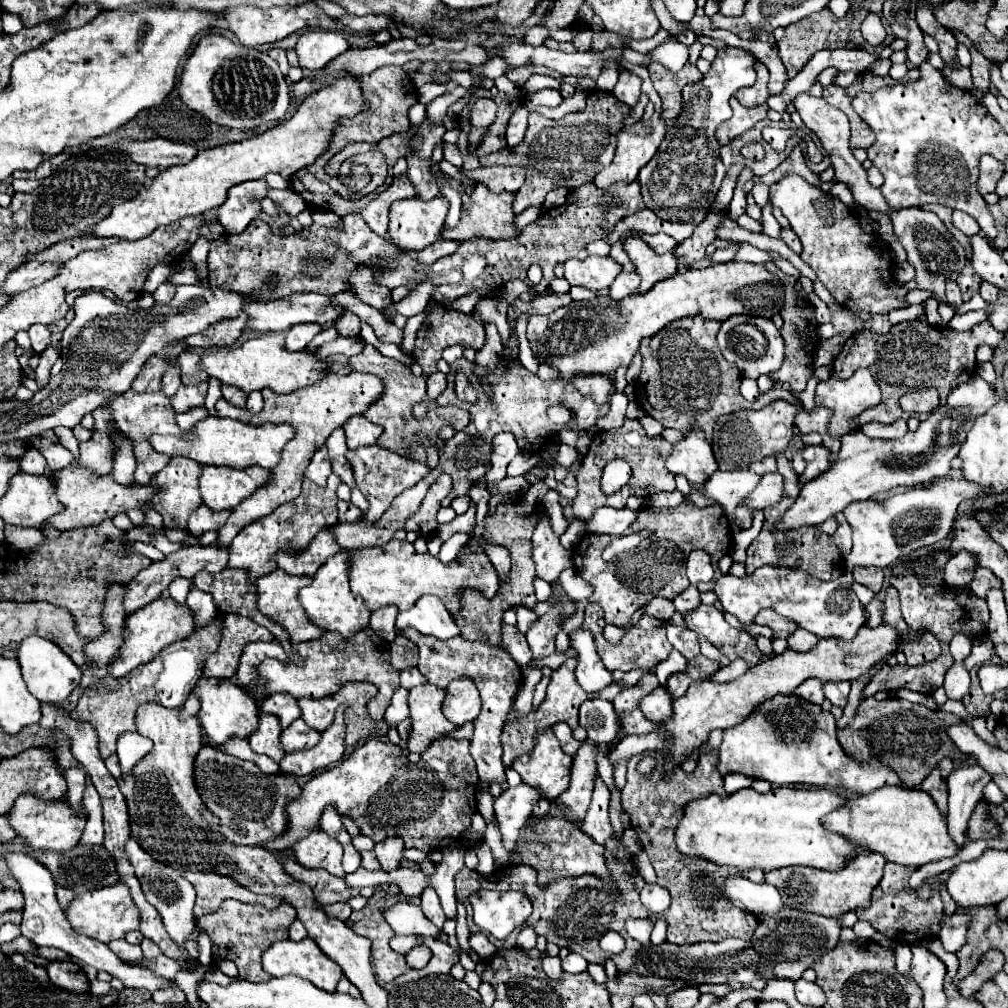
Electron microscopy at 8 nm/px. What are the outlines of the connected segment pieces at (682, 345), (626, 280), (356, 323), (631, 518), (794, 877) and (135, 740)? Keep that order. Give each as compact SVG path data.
M699 316L679 318L659 330L653 338L641 340L641 356L643 356L643 370L635 382L637 398L645 406L645 412L659 420L665 428L675 428L679 432L687 432L693 426L705 432L707 442L711 442L711 432L715 420L723 414L741 410L741 408L763 408L777 398L785 398L793 402L795 396L781 386L765 392L757 402L747 402L739 394L741 374L727 362L715 342L721 322L705 320Z
M621 272L615 278L613 286L609 288L609 296L613 300L623 300L623 298L635 294L637 288L639 288L639 284L641 284L641 278L639 278L637 272Z
M345 312L345 316L339 318L339 322L335 322L335 328L341 336L357 338L361 332L361 320L353 312Z
M599 508L595 516L587 522L591 534L615 534L621 536L633 522L637 520L637 512L629 508Z
M869 852L869 854L853 856L837 872L793 866L793 868L779 868L779 870L767 872L765 874L765 882L779 890L781 900L785 902L785 906L799 908L803 912L815 912L815 914L821 914L821 916L839 918L841 914L849 912L849 910L857 910L857 908L867 908L869 906L871 892L881 882L883 866L885 866L885 858L881 854L871 854Z
M127 732L121 734L117 742L117 756L121 760L121 770L123 774L129 774L131 768L153 748L153 742L137 732Z

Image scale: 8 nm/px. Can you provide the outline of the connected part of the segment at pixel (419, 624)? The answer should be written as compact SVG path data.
M423 596L415 602L411 610L399 612L397 628L405 628L405 626L413 626L421 634L435 636L441 640L447 640L459 634L459 626L455 624L451 612L435 596Z

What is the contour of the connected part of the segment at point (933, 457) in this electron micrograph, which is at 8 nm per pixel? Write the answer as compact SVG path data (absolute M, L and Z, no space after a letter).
M971 378L969 382L955 386L947 400L949 412L947 406L935 408L929 418L919 424L917 432L905 434L901 440L877 440L865 436L861 430L843 434L839 456L829 456L831 468L805 482L799 498L791 510L787 510L783 522L779 522L779 528L819 526L851 502L873 498L873 494L897 486L921 486L933 482L935 478L947 476L951 470L949 464L957 456L963 438L967 436L975 418L983 416L997 402L997 392L983 378Z

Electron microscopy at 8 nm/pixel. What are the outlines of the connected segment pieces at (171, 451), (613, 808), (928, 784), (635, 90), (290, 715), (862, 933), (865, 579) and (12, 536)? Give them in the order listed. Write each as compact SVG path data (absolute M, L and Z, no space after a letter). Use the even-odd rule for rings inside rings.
M209 416L201 420L193 430L195 442L183 442L177 436L159 436L151 438L151 446L167 454L169 458L173 456L185 456L191 458L203 466L213 464L213 466L231 466L231 468L247 468L247 466L261 466L267 470L273 470L279 460L281 460L281 450L285 444L295 436L295 428L291 424L263 424L263 426L253 426L253 424L243 424L237 420L229 418L215 418Z
M615 762L613 764L613 780L615 780L615 792L611 794L611 804L609 804L609 816L611 816L611 826L613 826L613 836L607 840L605 844L605 862L607 862L607 870L609 870L609 880L615 882L615 886L611 886L609 880L597 878L593 874L583 874L577 878L563 878L553 882L547 888L539 888L537 886L537 872L531 866L523 866L523 864L515 864L515 866L505 866L503 870L491 874L491 876L481 876L475 870L463 868L457 876L455 876L455 896L457 900L464 903L467 912L467 922L472 932L477 932L479 928L473 921L473 909L468 902L469 894L481 890L481 888L489 888L489 890L515 890L515 892L523 892L531 904L533 904L533 914L527 918L525 926L533 928L537 934L545 936L547 942L553 942L557 946L567 946L571 952L581 954L585 960L589 962L597 962L603 964L607 954L599 948L599 940L605 932L615 930L619 932L625 940L627 940L627 948L617 954L611 956L615 960L615 966L619 972L631 968L635 964L637 952L641 948L641 944L635 944L635 948L631 948L629 942L629 934L625 930L625 922L629 918L645 918L649 912L643 908L643 904L639 902L639 890L645 884L643 876L637 872L633 856L625 850L625 846L621 844L621 836L623 836L623 824L619 820L623 808L621 808L621 790L625 786L625 766L627 762ZM617 890L617 892L615 892ZM631 910L639 912L633 914Z
M943 758L939 766L921 782L921 790L927 792L931 798L935 798L935 804L943 816L947 816L947 776L953 770L953 762L949 758Z
M623 70L619 74L619 82L617 86L613 88L611 92L619 102L627 104L627 106L635 106L637 100L639 100L639 94L641 94L641 78L633 72L627 72Z
M271 694L261 702L261 712L275 714L281 720L281 726L287 728L293 720L301 716L301 708L291 694Z
M858 921L853 926L853 931L858 938L870 939L875 933L875 929L871 926L869 922L866 921Z
M855 568L855 570L853 570L853 578L855 578L859 584L867 586L869 590L879 592L879 590L883 588L883 578L885 578L885 574L883 574L881 568Z
M5 526L5 538L15 550L27 550L43 542L43 532L41 530L25 530L25 528L15 528L15 526Z

